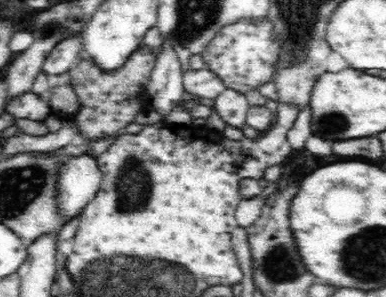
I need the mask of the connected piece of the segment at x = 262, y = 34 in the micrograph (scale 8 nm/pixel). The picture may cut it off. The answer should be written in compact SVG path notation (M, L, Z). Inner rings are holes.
M239 21L231 27L225 27L210 43L203 60L210 71L217 74L229 89L243 94L258 89L264 82L269 82L275 73L275 63L279 57L279 42L270 21Z

